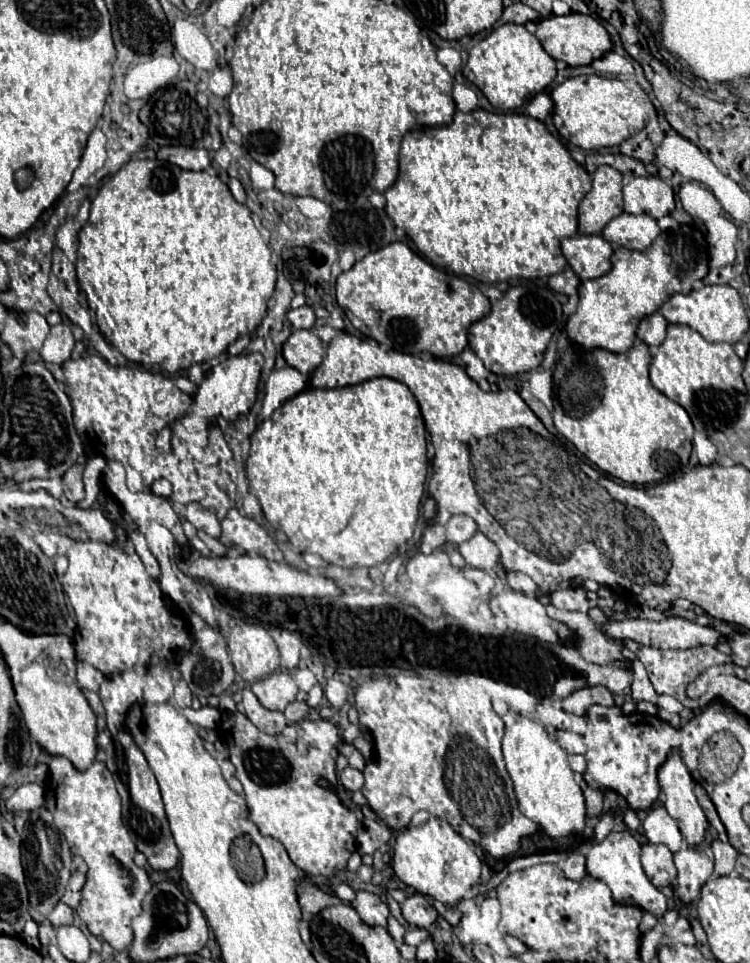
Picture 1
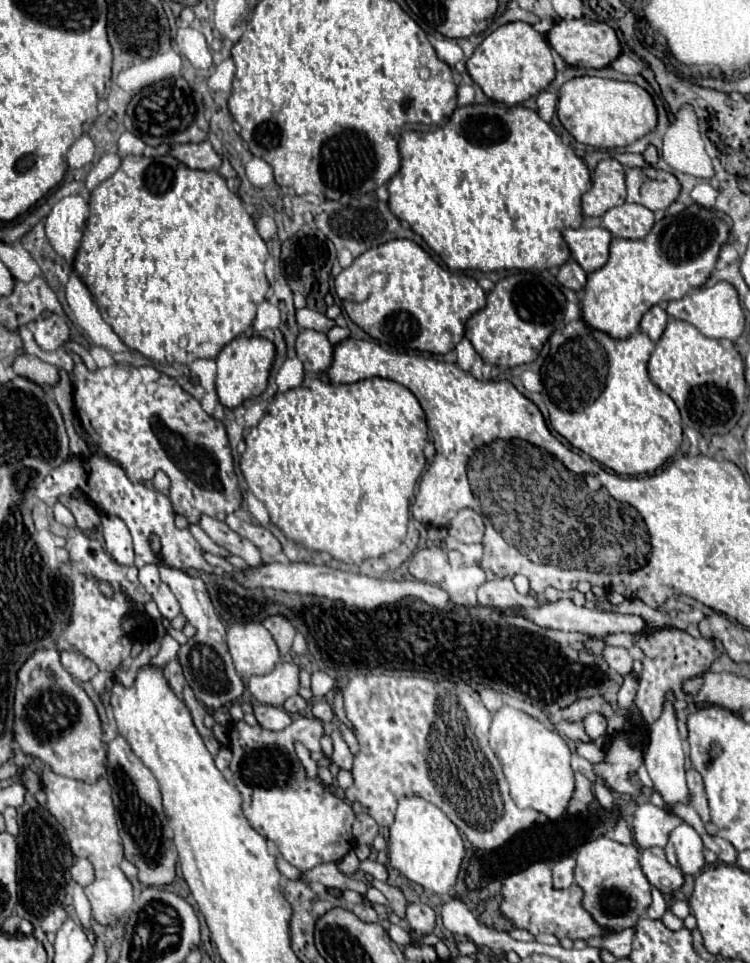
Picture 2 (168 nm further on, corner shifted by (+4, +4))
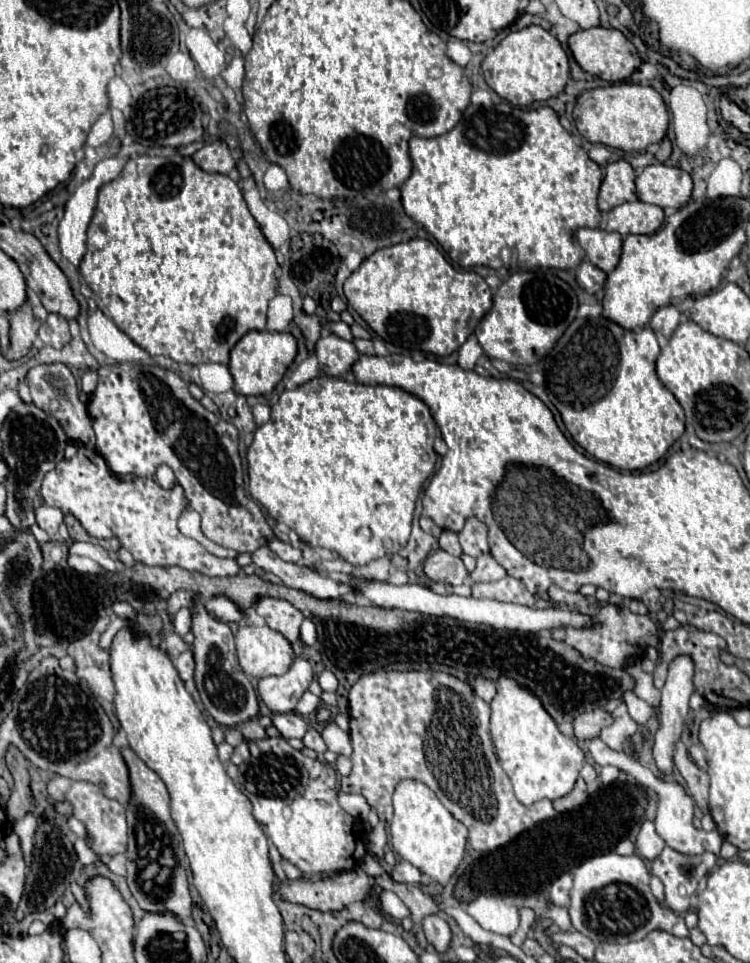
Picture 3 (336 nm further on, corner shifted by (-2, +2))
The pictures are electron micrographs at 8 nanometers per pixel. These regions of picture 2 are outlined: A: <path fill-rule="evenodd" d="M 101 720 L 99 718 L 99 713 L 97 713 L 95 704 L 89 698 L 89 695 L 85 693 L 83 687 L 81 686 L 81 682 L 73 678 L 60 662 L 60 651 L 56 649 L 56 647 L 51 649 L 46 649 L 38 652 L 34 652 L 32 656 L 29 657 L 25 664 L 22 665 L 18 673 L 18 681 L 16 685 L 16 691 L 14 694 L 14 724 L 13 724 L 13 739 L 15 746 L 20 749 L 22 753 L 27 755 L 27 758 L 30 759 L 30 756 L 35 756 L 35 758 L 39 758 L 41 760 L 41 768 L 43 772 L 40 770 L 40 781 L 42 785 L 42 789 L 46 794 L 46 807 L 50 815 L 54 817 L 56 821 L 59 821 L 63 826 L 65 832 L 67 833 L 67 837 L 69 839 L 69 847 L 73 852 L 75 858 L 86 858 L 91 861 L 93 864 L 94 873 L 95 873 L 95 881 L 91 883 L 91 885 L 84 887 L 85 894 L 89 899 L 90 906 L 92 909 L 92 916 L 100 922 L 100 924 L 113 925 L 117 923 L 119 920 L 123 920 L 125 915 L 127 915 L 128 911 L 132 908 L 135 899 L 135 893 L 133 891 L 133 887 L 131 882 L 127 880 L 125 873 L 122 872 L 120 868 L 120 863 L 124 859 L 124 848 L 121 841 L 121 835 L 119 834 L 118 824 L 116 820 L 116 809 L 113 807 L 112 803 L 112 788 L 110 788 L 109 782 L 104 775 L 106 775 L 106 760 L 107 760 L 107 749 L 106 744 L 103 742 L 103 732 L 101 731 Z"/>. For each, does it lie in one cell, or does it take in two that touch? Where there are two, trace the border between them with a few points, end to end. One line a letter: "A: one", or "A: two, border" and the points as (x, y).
A: two, border (43, 765), (48, 765), (56, 773), (80, 779), (87, 783), (95, 783), (103, 777)

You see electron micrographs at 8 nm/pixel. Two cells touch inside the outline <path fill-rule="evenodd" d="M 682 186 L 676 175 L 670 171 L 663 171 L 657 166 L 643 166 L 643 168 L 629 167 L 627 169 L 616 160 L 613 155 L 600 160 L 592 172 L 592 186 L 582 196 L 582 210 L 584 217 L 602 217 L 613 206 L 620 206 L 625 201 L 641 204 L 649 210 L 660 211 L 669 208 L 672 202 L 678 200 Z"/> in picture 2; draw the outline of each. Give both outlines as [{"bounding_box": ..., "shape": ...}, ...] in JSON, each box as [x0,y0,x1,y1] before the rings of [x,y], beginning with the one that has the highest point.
[{"bounding_box":[582,155,626,217],"shape":[[[613,155],[600,160],[592,172],[592,186],[582,196],[582,210],[584,217],[602,217],[613,206],[620,206],[626,201],[626,173],[625,168]]]},{"bounding_box":[625,165,680,212],"shape":[[[647,165],[643,168],[629,167],[625,173],[626,201],[629,203],[641,204],[653,212],[665,211],[680,196],[680,180],[670,171]]]}]

